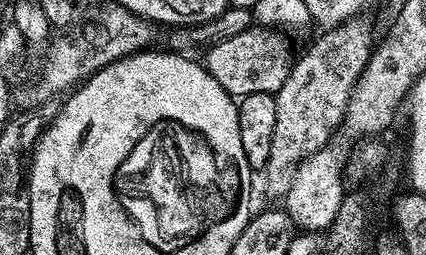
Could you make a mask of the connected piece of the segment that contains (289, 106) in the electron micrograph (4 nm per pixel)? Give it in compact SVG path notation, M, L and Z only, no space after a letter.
M364 19L346 21L319 35L301 57L299 54L295 58L289 78L274 94L278 119L274 123L270 159L262 171L264 185L272 197L287 198L299 166L337 136L344 124L350 95L372 57L372 29Z

